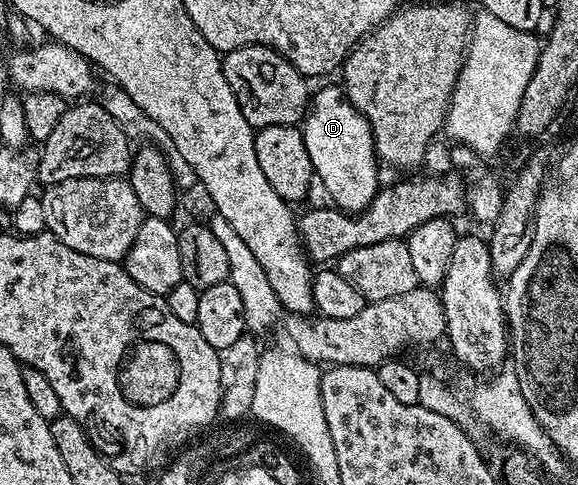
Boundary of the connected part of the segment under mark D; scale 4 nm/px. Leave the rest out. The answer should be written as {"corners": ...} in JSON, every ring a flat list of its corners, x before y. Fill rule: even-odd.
{"corners":[[344,86,321,87,312,92,303,120,307,157,311,157,313,173,318,184,325,186,332,206,338,211,365,211,377,196,377,145,369,122,355,109,345,95]]}

